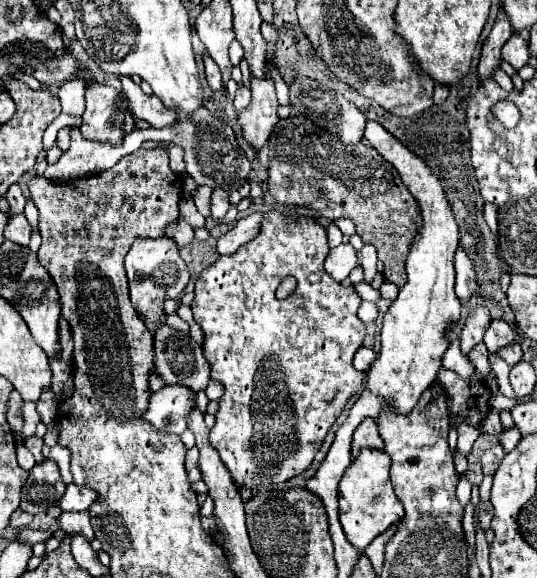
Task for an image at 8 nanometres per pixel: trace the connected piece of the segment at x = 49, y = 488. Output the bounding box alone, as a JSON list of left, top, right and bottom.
[19,459,65,515]

